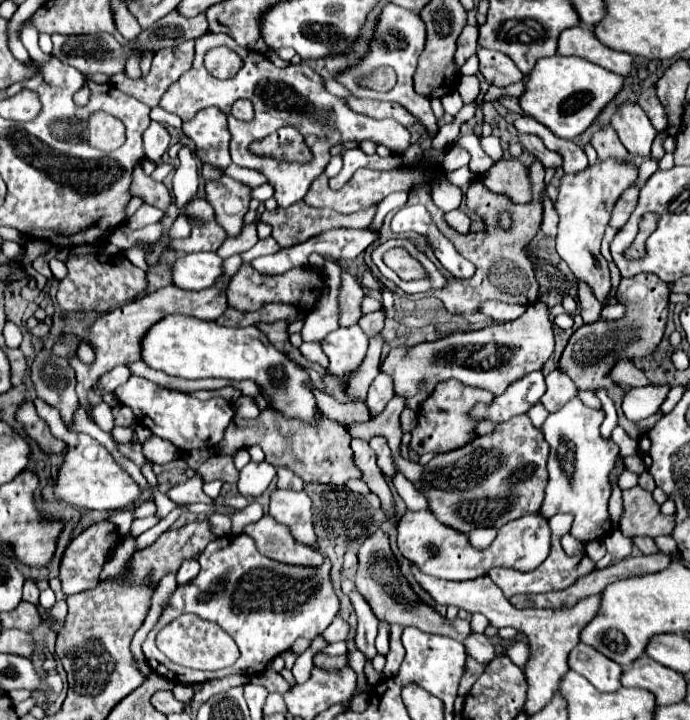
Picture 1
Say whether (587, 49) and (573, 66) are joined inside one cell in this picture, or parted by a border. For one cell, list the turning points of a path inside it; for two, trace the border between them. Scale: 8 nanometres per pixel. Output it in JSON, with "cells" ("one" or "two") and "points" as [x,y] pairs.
{"cells":"two","points":[[557,54],[566,57],[581,57],[594,65],[612,71],[612,73],[625,76]]}

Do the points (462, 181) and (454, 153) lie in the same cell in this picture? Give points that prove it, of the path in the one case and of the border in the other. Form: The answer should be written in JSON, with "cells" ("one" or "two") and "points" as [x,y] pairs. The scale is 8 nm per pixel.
{"cells":"two","points":[[445,175],[451,173],[452,171],[455,171],[456,169],[459,169],[460,167],[469,166]]}

